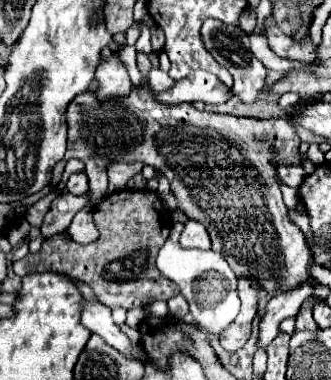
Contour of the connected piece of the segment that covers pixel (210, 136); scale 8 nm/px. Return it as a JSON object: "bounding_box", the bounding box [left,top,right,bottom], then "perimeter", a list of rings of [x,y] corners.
{"bounding_box":[55,83,313,291],"perimeter":[[[145,83],[143,87],[135,87],[131,91],[129,97],[123,97],[123,99],[111,99],[107,103],[99,103],[97,97],[75,97],[73,103],[71,103],[71,109],[67,111],[67,121],[69,121],[69,141],[67,141],[67,153],[63,157],[61,163],[55,165],[55,169],[63,169],[65,167],[65,161],[71,159],[71,157],[77,157],[85,163],[85,173],[89,177],[89,193],[93,195],[93,205],[101,203],[101,199],[107,195],[107,163],[109,161],[145,161],[147,165],[153,165],[157,171],[161,171],[169,183],[171,183],[171,191],[173,195],[177,197],[177,205],[179,209],[191,217],[191,219],[197,219],[205,225],[205,229],[209,231],[211,235],[211,241],[213,241],[213,249],[217,253],[221,253],[227,263],[231,265],[231,269],[237,273],[237,275],[245,275],[257,283],[261,283],[261,287],[265,291],[289,291],[293,287],[297,287],[299,283],[303,281],[311,281],[309,273],[307,273],[307,267],[309,263],[313,261],[311,257],[311,251],[307,247],[307,241],[305,241],[305,235],[301,233],[301,229],[287,217],[287,207],[283,203],[283,195],[281,195],[281,189],[279,189],[279,183],[275,179],[275,165],[279,165],[283,159],[289,159],[289,163],[301,163],[299,159],[299,135],[293,127],[291,121],[287,121],[285,117],[277,117],[277,119],[251,119],[251,117],[233,117],[233,115],[217,115],[217,113],[207,113],[207,111],[197,111],[193,105],[189,103],[181,103],[181,105],[163,105],[163,103],[157,103],[153,99],[153,93],[149,91],[149,85]]]}

